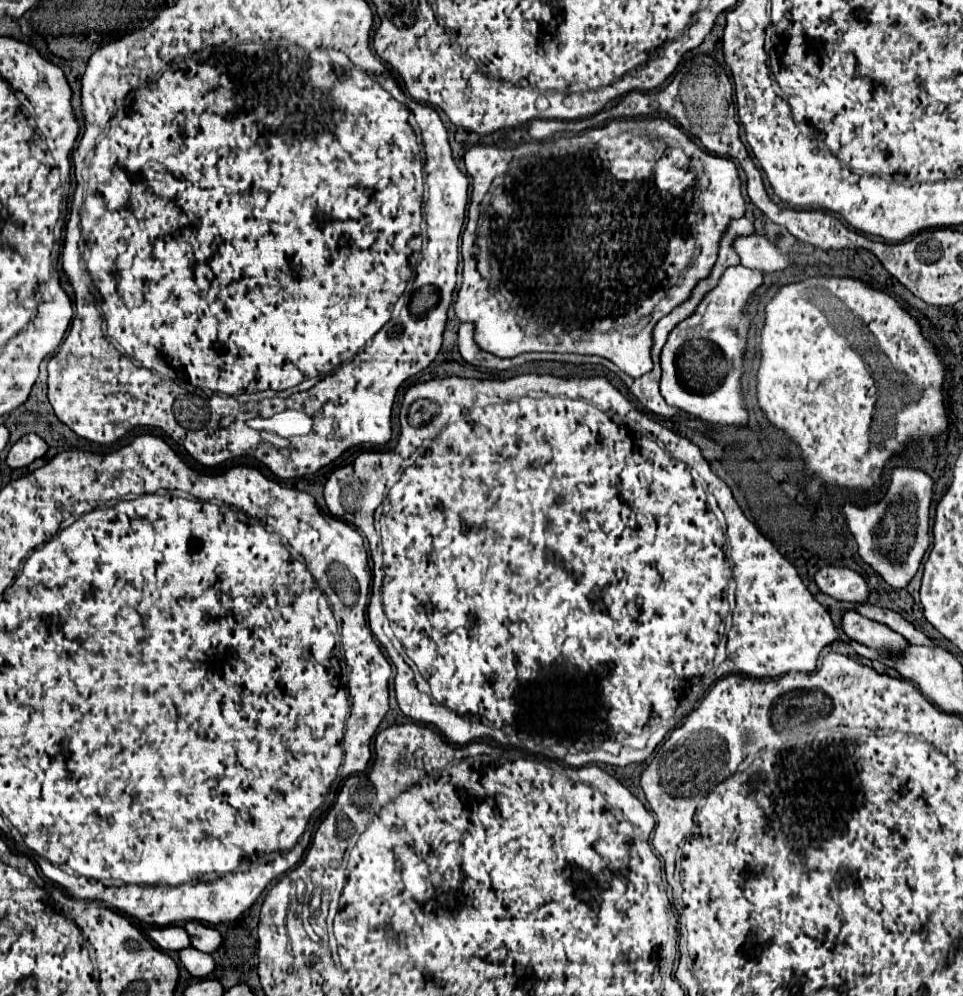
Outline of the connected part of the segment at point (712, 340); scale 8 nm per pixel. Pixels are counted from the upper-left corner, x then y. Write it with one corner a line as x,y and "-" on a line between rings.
740,264
726,268
720,282
700,300
694,314
688,316
686,322
676,324
672,334
668,334
660,354
660,394
670,406
716,424
740,426
748,422
740,396
742,370
736,370
736,362
740,362
742,348
746,346
746,332
750,324
750,320
742,314
744,304
760,284
760,270
748,270

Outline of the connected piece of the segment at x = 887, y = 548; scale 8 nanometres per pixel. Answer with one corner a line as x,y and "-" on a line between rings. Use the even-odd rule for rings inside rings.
896,468
882,502
860,510
852,504
844,506
850,532
856,538
860,558
870,564
892,588
904,588
916,574
920,560
930,544
928,512
932,500
932,478
914,468

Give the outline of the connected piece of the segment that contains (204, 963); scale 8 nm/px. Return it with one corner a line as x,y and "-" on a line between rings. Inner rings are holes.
196,948
182,950
180,952
180,962
196,978
206,978
216,968
214,958
210,954
206,954
206,952
198,952

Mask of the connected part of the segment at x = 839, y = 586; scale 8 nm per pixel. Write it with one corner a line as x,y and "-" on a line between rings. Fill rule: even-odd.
822,568
816,572
816,584
818,588
842,602
852,602
852,604
864,604
868,600
868,586
866,580
850,570
850,568

